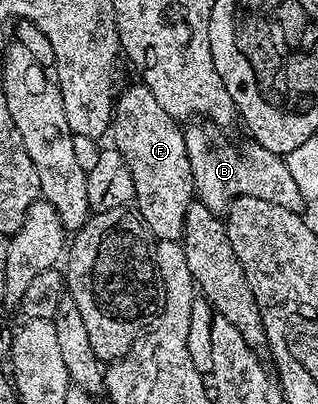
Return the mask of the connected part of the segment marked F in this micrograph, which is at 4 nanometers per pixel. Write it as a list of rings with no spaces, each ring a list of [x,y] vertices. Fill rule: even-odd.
[[[142,85],[118,92],[113,103],[113,147],[119,151],[132,174],[134,206],[156,240],[182,240],[185,213],[193,202],[195,182],[187,160],[184,128],[161,109],[157,97]]]

